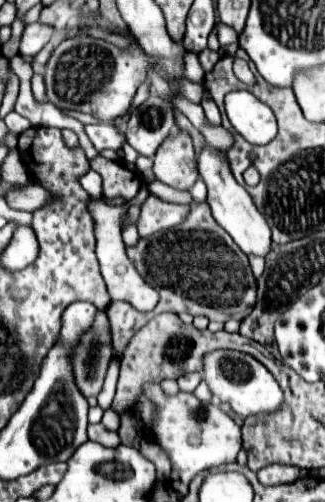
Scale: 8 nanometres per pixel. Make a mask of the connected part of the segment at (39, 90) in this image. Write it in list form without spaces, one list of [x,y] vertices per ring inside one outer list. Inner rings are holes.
[[[42,74],[32,76],[32,92],[34,92],[34,98],[38,102],[42,102],[46,98],[46,94],[44,94],[44,76]]]

